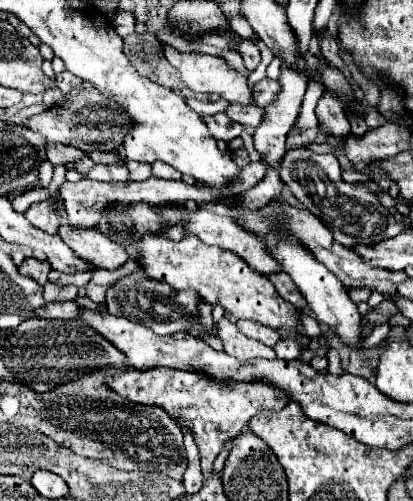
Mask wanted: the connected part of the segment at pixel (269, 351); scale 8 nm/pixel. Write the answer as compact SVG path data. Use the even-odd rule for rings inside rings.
M222 319L218 323L218 337L224 343L224 351L240 361L252 361L256 357L262 359L276 359L276 353L272 347L246 337L232 321Z

